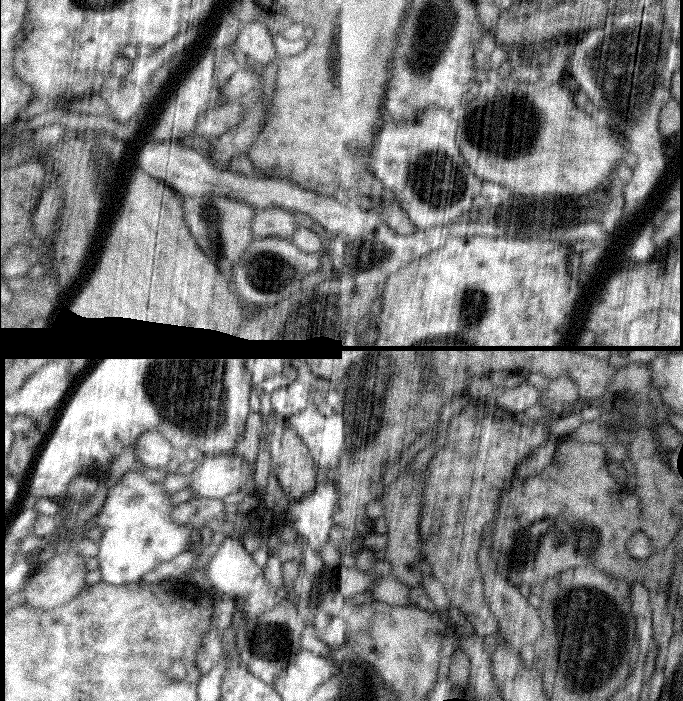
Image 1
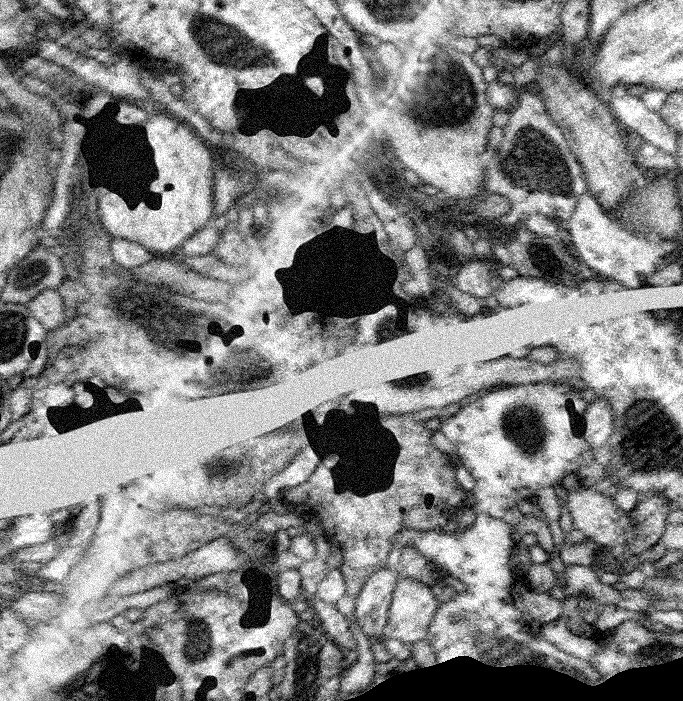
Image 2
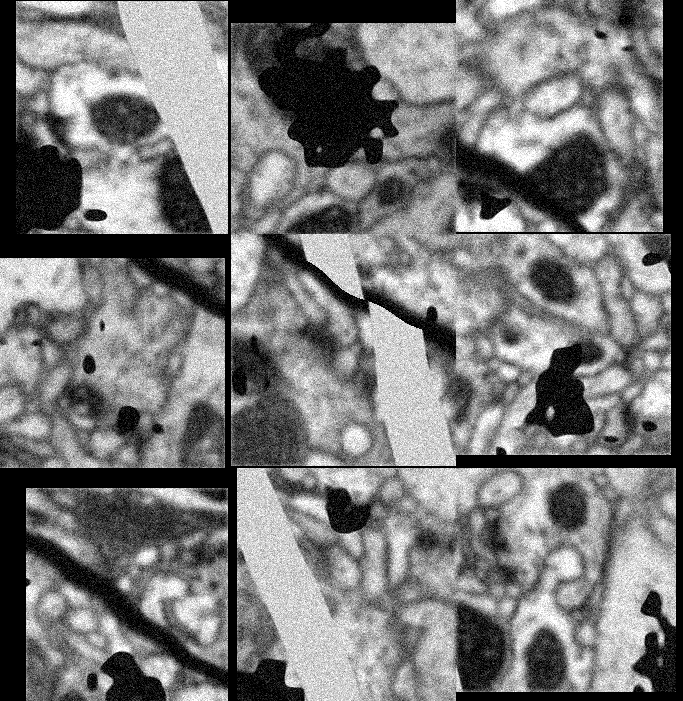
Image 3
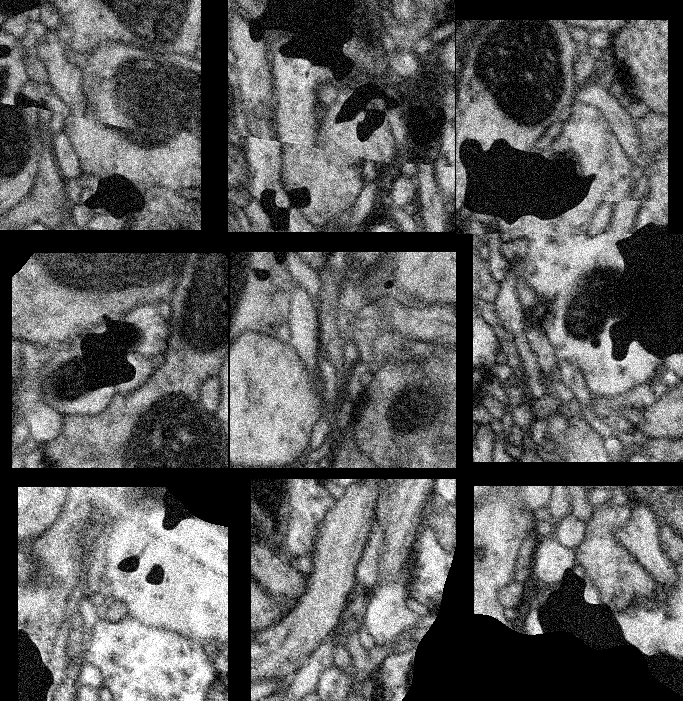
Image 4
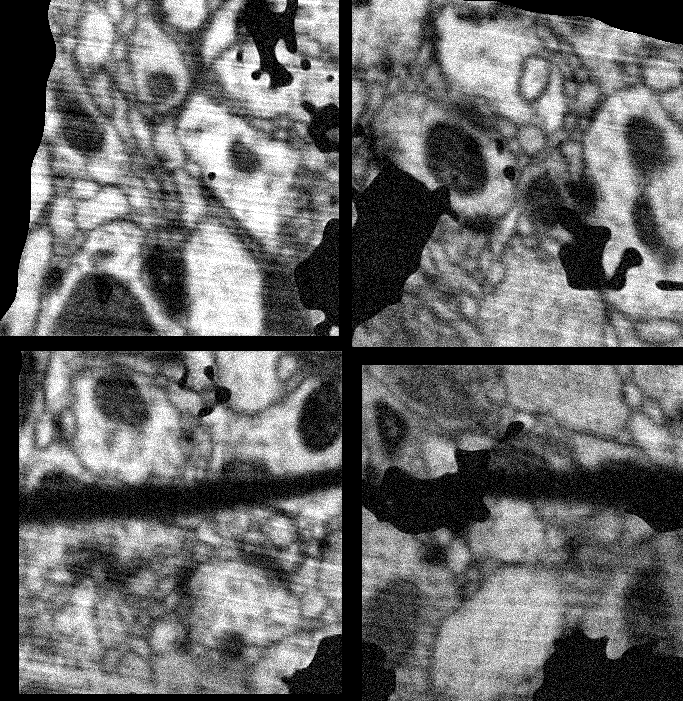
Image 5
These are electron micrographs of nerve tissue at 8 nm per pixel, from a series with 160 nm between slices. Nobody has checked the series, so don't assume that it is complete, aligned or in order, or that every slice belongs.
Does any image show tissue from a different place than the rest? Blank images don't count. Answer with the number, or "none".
none

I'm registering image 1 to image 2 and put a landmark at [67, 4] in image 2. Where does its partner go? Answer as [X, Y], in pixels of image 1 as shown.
[13, 119]

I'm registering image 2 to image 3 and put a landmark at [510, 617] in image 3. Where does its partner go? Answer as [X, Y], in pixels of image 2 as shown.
[445, 44]

